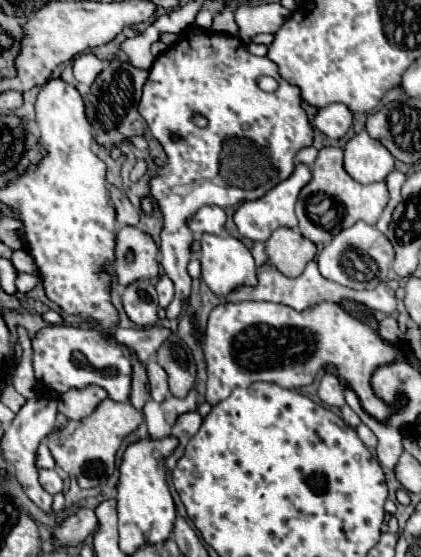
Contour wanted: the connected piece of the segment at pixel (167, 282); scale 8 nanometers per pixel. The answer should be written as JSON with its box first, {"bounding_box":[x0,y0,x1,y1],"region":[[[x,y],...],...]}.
{"bounding_box":[157,275,173,309],"region":[[[167,275],[159,279],[157,293],[159,293],[159,307],[165,309],[171,303],[171,299],[173,299],[173,283],[171,283],[171,279]]]}

